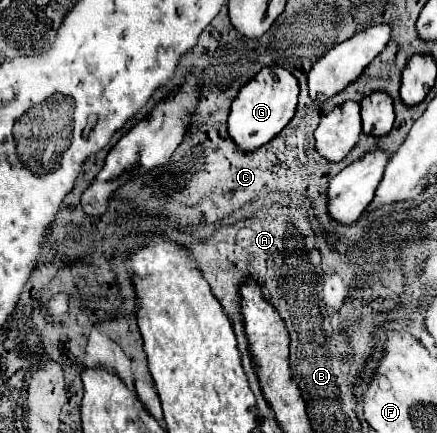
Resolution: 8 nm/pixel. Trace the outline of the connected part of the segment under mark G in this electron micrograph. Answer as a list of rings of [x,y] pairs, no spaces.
[[[263,67],[253,77],[253,81],[241,87],[237,99],[231,105],[231,113],[227,119],[227,131],[233,143],[237,145],[237,149],[243,153],[257,151],[257,147],[263,147],[273,137],[277,137],[281,129],[295,115],[297,95],[299,95],[299,83],[289,71],[285,71],[283,67]]]

